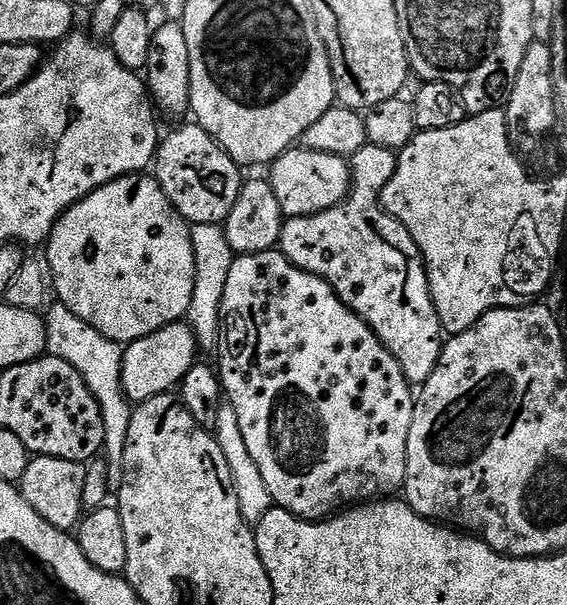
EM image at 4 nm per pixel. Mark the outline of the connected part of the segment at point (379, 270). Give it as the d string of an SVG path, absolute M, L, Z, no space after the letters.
M367 142L360 153L349 160L351 181L350 193L332 209L321 211L315 215L301 215L295 219L287 218L282 224L282 254L292 261L294 267L312 273L330 284L334 291L348 305L350 310L367 323L376 333L376 337L396 357L400 369L404 369L404 377L412 385L421 385L432 377L432 369L442 356L444 332L442 322L436 313L436 305L430 296L430 286L426 280L426 264L422 262L422 254L412 241L408 229L396 221L382 208L382 190L384 185L396 173L398 168L397 154L380 145Z

